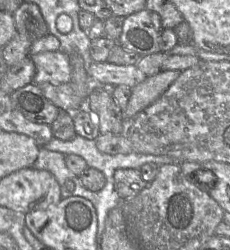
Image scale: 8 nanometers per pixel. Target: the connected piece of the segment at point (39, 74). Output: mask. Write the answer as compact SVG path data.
M45 51L30 54L29 58L35 65L33 83L68 83L71 81L69 58L60 51Z

